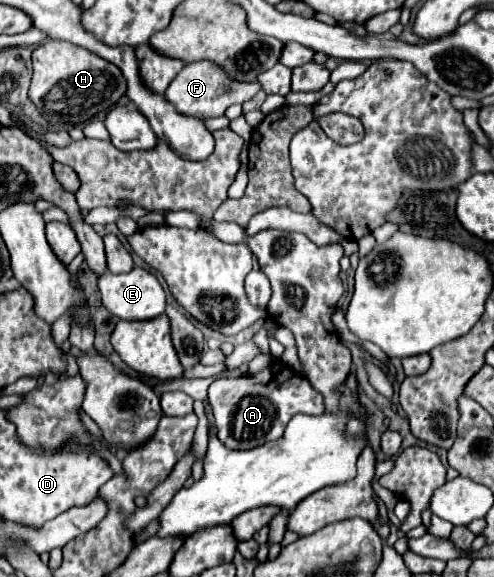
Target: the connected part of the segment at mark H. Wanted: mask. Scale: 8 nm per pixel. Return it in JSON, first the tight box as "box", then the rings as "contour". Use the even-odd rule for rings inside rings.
{"box":[29,40,127,124],"contour":[[[45,40],[33,50],[33,78],[29,86],[29,98],[49,124],[85,124],[99,112],[111,110],[125,92],[127,84],[121,70],[81,46],[63,40]]]}

